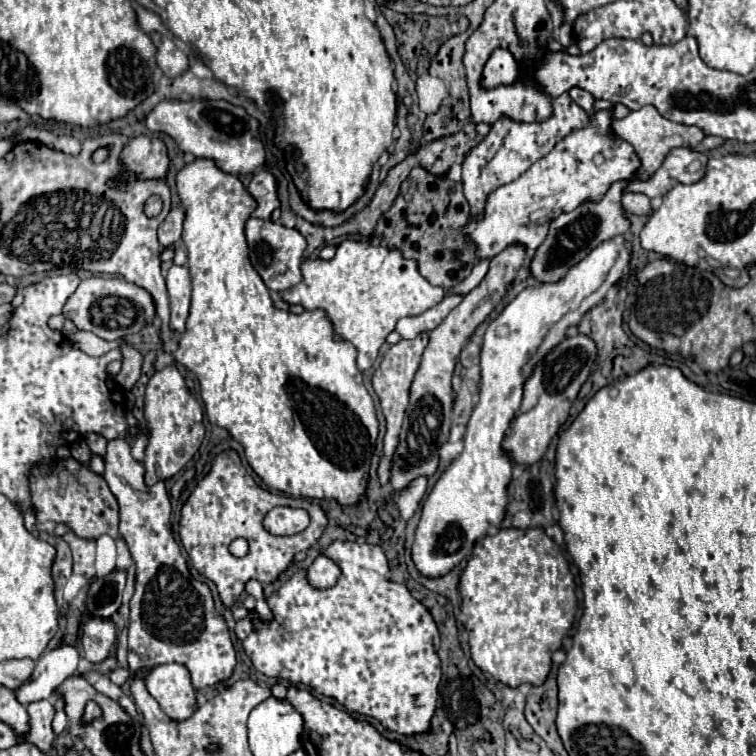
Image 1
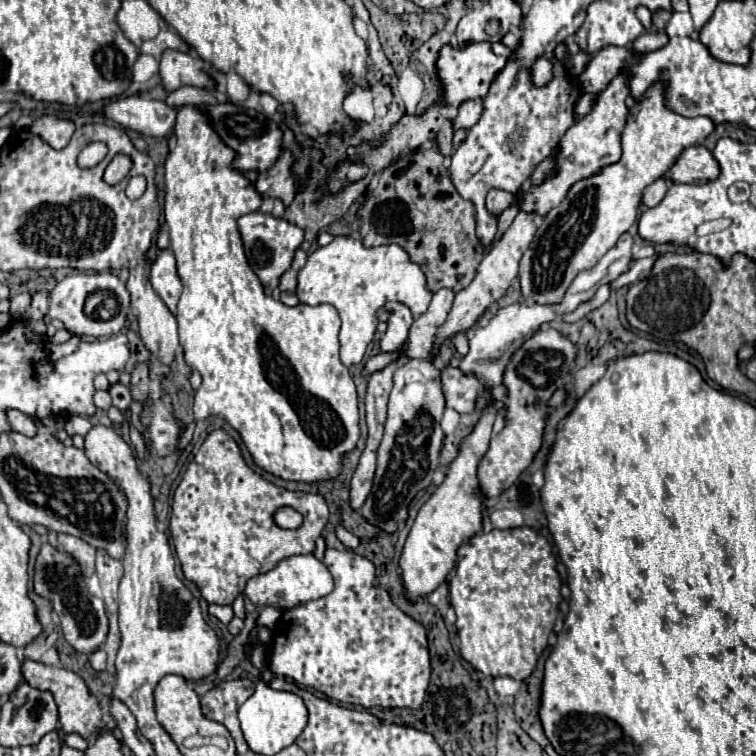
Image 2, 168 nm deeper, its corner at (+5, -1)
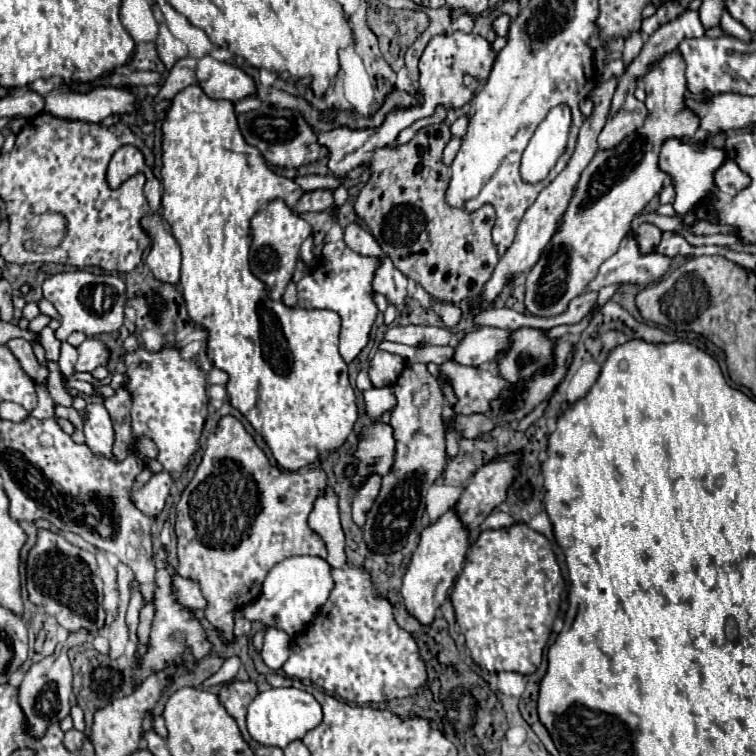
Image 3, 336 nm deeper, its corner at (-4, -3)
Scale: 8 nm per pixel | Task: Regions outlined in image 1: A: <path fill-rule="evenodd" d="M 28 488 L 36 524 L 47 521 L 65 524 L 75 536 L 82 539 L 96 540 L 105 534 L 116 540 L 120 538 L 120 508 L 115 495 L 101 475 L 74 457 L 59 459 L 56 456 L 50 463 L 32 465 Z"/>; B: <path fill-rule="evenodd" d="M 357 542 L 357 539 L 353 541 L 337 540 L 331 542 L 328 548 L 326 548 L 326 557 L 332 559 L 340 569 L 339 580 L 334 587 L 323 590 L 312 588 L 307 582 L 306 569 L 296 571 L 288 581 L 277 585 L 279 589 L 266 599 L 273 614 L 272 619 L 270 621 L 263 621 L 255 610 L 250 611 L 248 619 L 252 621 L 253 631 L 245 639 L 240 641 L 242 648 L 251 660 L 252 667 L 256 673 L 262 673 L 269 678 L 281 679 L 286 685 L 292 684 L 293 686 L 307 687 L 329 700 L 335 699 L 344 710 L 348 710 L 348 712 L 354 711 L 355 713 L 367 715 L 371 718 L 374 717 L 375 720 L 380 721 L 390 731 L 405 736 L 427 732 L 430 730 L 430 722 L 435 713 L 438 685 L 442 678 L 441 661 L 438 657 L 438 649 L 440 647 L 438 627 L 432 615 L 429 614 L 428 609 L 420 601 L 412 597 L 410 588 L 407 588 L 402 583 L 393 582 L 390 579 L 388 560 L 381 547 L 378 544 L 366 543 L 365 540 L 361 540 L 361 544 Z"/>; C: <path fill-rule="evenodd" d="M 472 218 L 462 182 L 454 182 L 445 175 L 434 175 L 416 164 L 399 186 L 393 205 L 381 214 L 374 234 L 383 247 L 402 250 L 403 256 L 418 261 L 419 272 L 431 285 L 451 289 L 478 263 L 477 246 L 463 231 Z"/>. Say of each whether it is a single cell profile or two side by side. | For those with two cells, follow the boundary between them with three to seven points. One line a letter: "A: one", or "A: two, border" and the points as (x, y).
A: one
B: one
C: one

